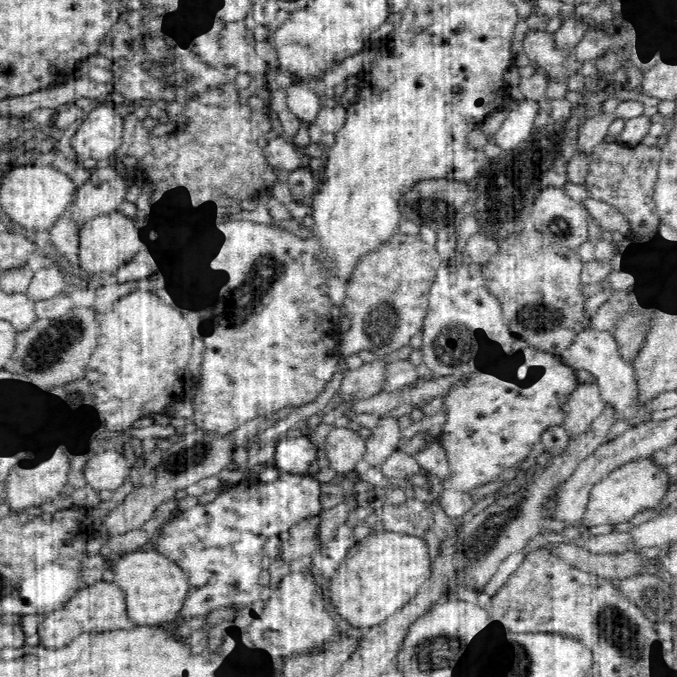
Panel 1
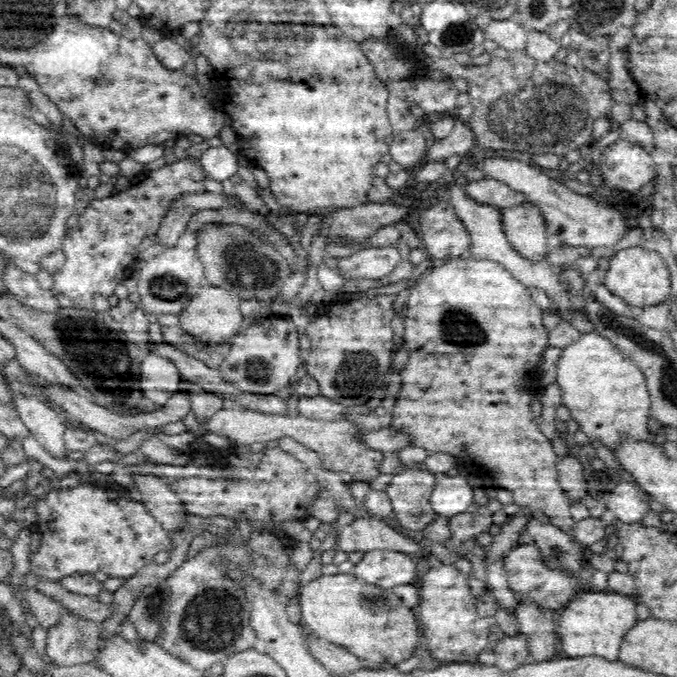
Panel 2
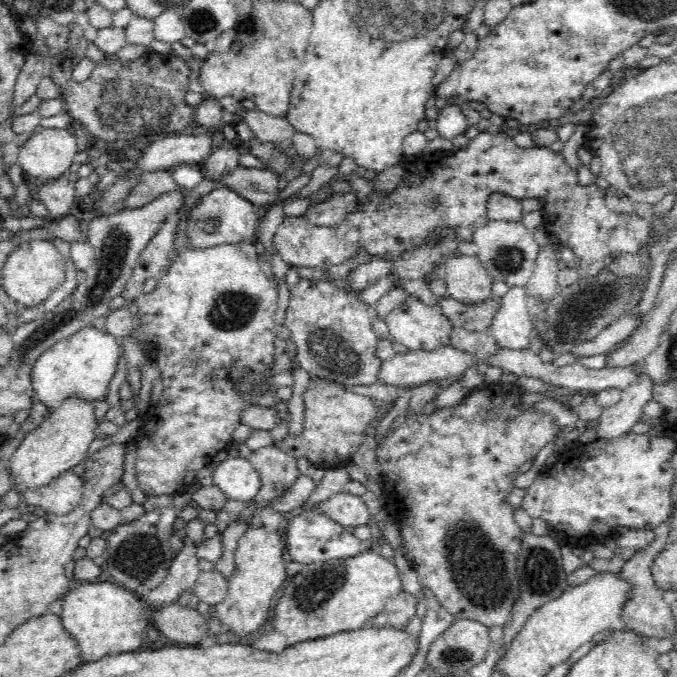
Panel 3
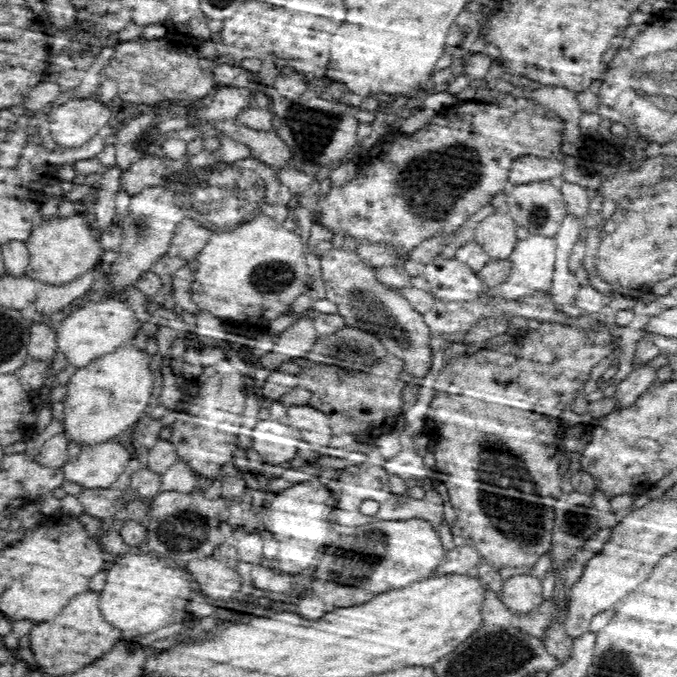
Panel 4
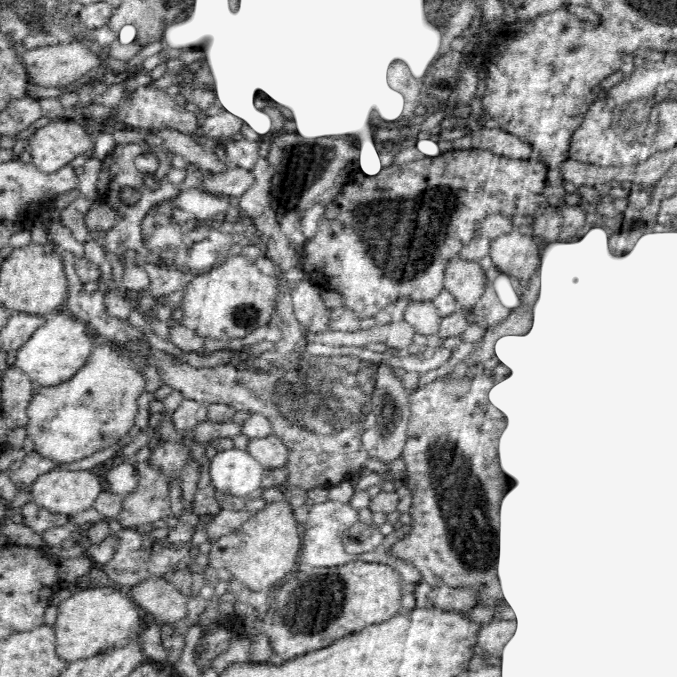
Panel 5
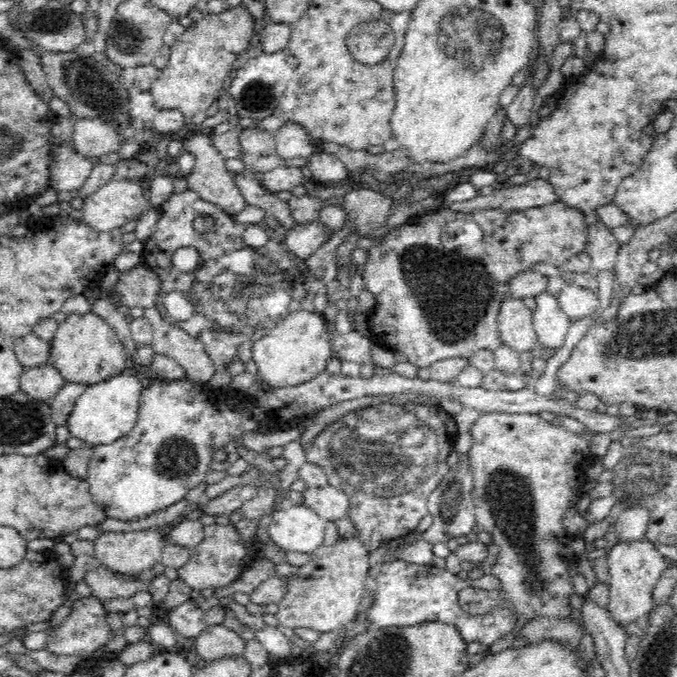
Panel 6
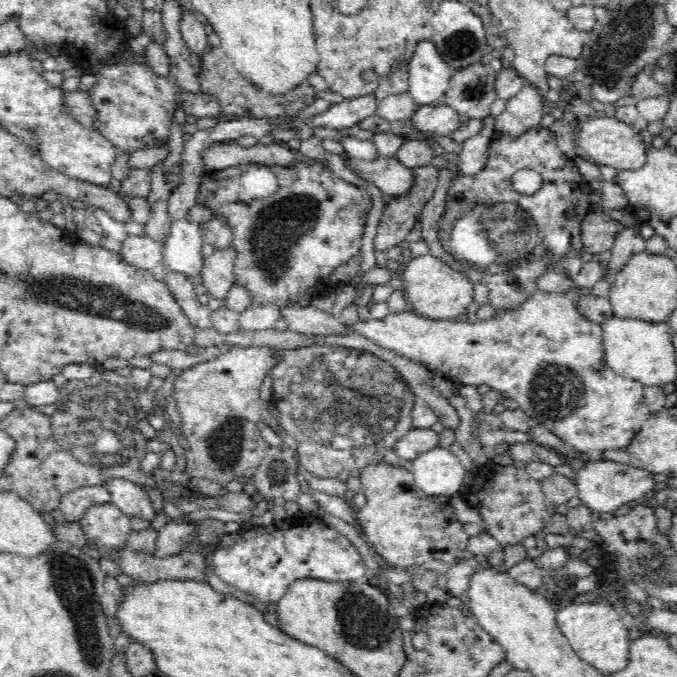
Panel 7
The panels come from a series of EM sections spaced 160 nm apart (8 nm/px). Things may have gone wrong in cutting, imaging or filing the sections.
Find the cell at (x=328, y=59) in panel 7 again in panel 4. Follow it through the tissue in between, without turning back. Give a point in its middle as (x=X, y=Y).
(x=295, y=15)

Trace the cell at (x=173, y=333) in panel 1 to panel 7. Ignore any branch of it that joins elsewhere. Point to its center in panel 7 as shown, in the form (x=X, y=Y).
(x=635, y=349)

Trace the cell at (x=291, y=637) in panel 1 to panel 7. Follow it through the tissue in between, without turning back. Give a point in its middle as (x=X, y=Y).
(x=407, y=527)

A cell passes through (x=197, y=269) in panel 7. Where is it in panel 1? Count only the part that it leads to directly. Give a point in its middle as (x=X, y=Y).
(x=595, y=350)

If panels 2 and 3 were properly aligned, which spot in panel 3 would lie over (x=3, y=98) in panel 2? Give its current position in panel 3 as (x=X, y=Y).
(x=661, y=52)

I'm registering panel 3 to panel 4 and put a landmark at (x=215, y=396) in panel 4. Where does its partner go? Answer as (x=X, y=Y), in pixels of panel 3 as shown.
(x=180, y=428)

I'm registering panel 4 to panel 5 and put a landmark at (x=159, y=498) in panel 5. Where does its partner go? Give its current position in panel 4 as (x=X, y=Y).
(x=197, y=466)

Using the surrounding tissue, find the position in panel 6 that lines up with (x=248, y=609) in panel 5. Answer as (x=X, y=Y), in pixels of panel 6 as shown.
(x=314, y=665)

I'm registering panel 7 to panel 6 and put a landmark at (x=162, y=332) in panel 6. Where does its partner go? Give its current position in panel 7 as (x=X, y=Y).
(x=570, y=272)

